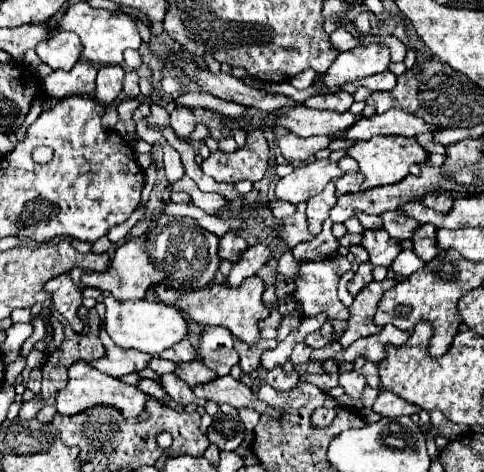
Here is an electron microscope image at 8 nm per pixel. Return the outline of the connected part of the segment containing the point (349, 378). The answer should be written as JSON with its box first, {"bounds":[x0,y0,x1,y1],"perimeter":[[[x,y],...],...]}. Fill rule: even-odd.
{"bounds":[340,371,366,409],"perimeter":[[[356,371],[340,373],[340,385],[346,389],[346,395],[350,395],[354,403],[360,403],[360,409],[364,409],[360,397],[362,397],[362,391],[366,387],[366,377],[356,373]]]}

